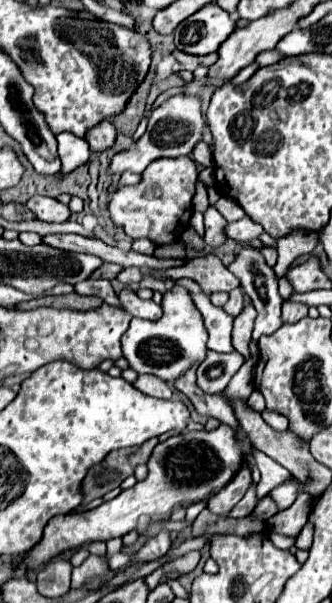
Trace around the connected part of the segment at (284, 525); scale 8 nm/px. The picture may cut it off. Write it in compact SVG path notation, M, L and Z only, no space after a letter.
M299 483L299 497L297 497L297 501L289 509L285 509L285 511L277 513L275 517L271 517L269 519L269 527L273 531L281 533L281 535L297 539L299 533L301 533L301 529L303 529L303 525L307 523L309 503L311 503L311 495L305 493L303 485Z

